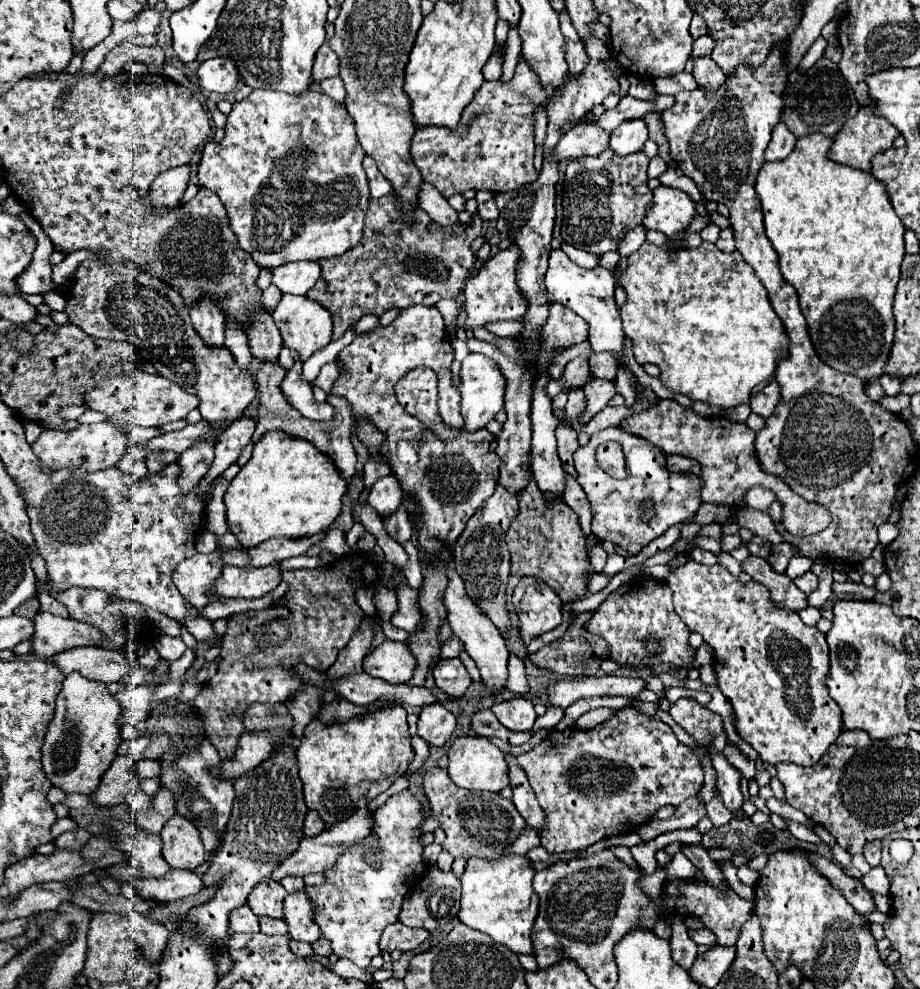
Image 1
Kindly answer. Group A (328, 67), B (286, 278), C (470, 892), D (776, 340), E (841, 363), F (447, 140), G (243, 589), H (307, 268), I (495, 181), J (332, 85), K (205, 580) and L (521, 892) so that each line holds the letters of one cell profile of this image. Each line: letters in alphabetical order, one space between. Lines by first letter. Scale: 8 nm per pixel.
A
B H
C L
D
E
F I
G
J
K

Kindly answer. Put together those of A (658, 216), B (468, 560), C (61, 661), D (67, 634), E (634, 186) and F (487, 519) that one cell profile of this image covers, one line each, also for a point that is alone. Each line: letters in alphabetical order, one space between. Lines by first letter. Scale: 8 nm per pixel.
A
B F
C
D
E

